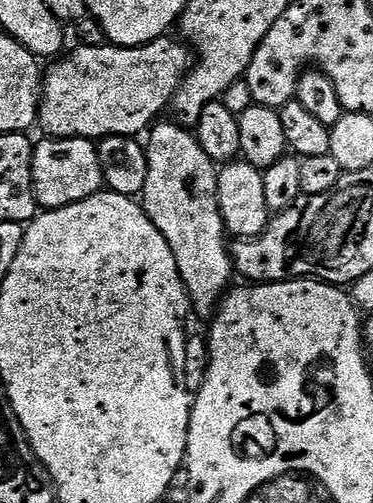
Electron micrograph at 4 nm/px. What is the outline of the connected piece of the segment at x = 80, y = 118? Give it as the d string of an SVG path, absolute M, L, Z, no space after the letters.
M171 35L158 37L147 45L128 47L126 45L80 44L71 54L60 56L43 78L43 96L39 103L38 128L43 128L48 138L85 137L102 139L119 136L138 138L139 133L146 134L160 120L159 117L175 99L184 77L192 64L193 53L182 40L174 41Z

